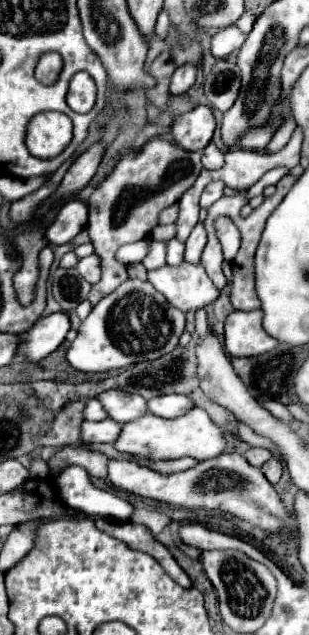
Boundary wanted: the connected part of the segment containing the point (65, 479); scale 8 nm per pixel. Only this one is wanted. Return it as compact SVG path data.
M68 466L58 478L56 478L56 488L60 490L58 492L58 498L68 506L68 508L74 508L74 510L82 510L84 514L90 514L90 516L100 516L100 518L110 518L110 520L128 520L134 512L134 506L128 504L126 500L106 492L106 490L100 490L96 488L86 470L82 470L80 466Z

